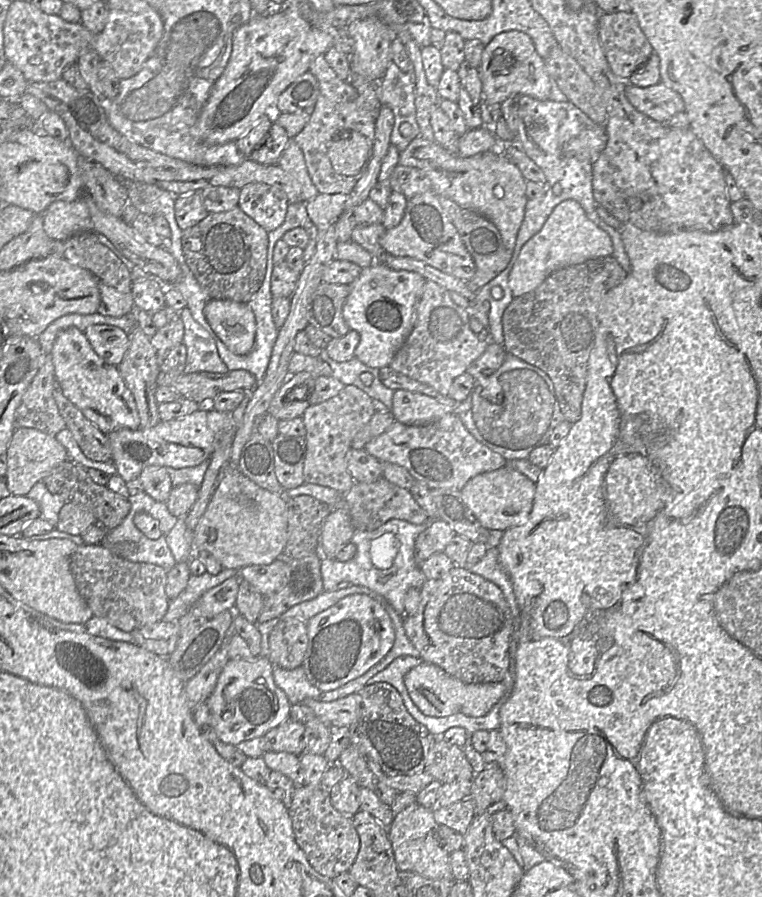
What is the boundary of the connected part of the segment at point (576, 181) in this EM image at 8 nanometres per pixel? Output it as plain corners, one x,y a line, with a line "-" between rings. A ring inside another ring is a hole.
521,95
514,96
514,101
513,105
518,107
517,113
524,121
525,129
525,134
519,140
519,146
543,170
549,190
541,198
528,199
509,266
475,293
478,299
487,300
490,304
488,312
490,341
500,345
503,343
502,315
505,308
514,299
508,287
510,269
521,247
543,227
555,206
560,202
571,199
580,203
587,217
610,236
613,244
611,256
627,273
631,269
631,262
625,251
621,233
607,225
599,217
597,214
599,205
596,203
592,191
593,163
596,156
606,147
608,140
605,129
569,101
554,102
550,99
541,101
-
495,286
503,289
503,297
500,299
494,299
490,294
491,289

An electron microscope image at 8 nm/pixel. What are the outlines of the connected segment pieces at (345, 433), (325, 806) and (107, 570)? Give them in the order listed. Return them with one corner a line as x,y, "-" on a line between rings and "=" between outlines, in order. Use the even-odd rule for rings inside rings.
345,385
334,397
306,408
301,416
306,431
304,483
329,487
341,494
347,493
354,484
347,469
347,453
356,434
375,413
374,399
354,385
=
321,784
294,786
288,812
296,843
319,874
334,879
349,872
359,852
360,839
351,818
331,804
330,793
325,792
=
101,544
78,545
70,558
76,587
94,616
125,632
160,622
170,604
165,593
167,571
151,563
128,561

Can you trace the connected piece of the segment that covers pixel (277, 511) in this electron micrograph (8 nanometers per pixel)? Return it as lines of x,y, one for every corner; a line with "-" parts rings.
228,460
219,473
219,481
207,508
194,529
191,558
197,558
200,551
208,551
227,569
269,565
283,555
286,541
286,497
260,488

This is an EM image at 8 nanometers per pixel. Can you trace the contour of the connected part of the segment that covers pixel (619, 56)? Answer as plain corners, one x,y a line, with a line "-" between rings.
631,12
600,13
597,26
599,40
610,71
621,80
628,81
630,76
654,54
636,16

